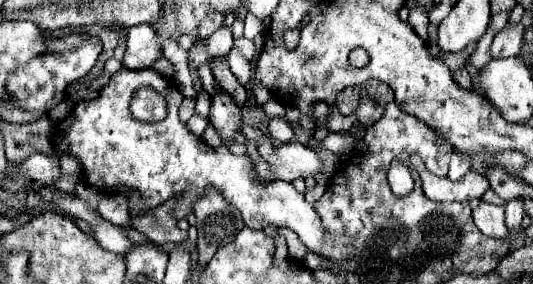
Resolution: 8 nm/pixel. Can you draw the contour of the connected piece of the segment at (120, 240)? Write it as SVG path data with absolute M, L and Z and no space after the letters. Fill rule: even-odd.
M106 220L92 226L92 236L104 250L110 250L116 254L128 254L132 248L136 248L136 242L132 242L122 228Z

